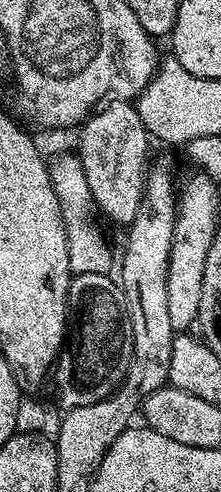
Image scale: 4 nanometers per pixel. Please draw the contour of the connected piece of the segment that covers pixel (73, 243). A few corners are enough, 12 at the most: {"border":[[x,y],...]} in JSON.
{"border":[[76,152],[48,162],[63,211],[69,272],[109,273],[115,255],[93,226]]}

